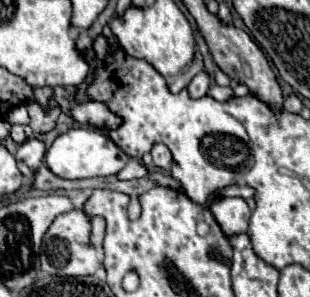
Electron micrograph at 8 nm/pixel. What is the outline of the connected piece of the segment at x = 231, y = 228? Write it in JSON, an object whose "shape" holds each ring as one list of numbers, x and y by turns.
{"shape":[[217,198,209,210,213,212,215,220,219,222,221,230,231,236,231,234,241,234,247,232,247,224,251,218,251,210,245,202,245,198]]}

